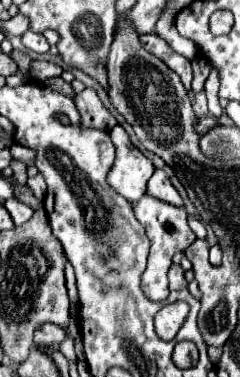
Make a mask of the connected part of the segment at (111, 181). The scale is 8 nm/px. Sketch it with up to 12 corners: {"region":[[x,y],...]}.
{"region":[[122,125],[110,129],[108,185],[130,203],[146,193],[152,161]]}

